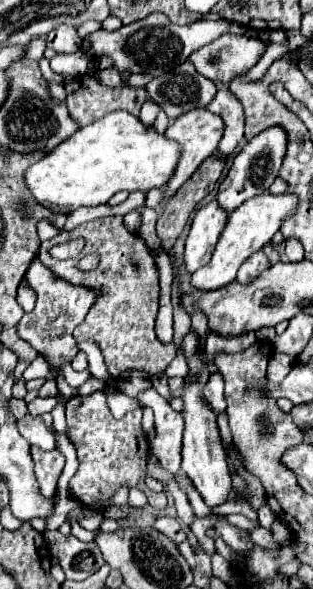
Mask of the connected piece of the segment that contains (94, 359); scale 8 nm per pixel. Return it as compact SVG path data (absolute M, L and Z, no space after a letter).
M87 340L87 342L79 342L77 348L87 354L87 358L89 358L89 372L91 372L95 378L107 382L107 380L109 380L109 372L107 372L107 366L105 366L105 362L103 362L103 354L101 354L99 346L97 346L93 340Z

